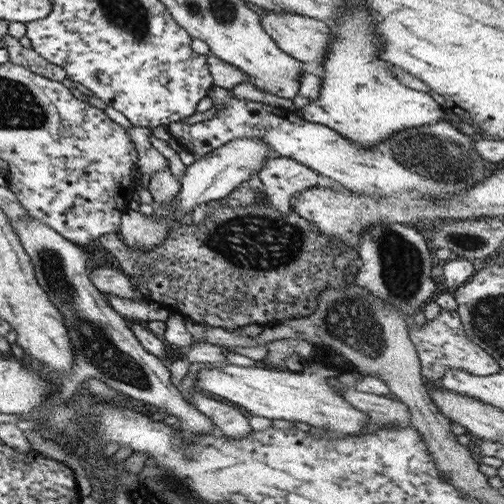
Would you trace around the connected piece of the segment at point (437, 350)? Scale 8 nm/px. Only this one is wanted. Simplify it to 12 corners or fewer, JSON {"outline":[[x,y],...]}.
{"outline":[[454,310],[411,325],[423,378],[502,370]]}

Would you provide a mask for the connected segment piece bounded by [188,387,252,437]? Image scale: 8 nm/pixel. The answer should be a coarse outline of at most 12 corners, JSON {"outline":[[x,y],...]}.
{"outline":[[195,387],[188,391],[195,408],[220,433],[244,437],[249,419],[236,408]]}

